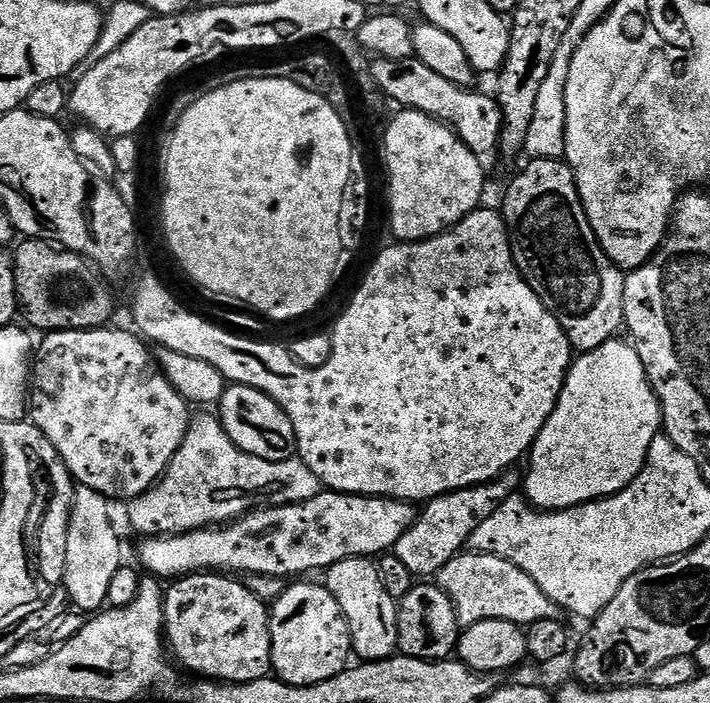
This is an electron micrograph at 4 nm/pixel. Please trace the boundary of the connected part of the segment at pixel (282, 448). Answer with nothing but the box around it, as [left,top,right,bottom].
[218,384,297,462]

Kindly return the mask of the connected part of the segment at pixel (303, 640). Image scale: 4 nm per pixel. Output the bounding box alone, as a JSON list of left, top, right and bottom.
[268,582,353,686]

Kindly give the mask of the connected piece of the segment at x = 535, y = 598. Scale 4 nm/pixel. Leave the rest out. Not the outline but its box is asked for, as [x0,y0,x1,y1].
[434,550,562,629]

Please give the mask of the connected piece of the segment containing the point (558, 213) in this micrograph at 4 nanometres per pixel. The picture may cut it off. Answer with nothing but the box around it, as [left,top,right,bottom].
[502,159,625,354]

